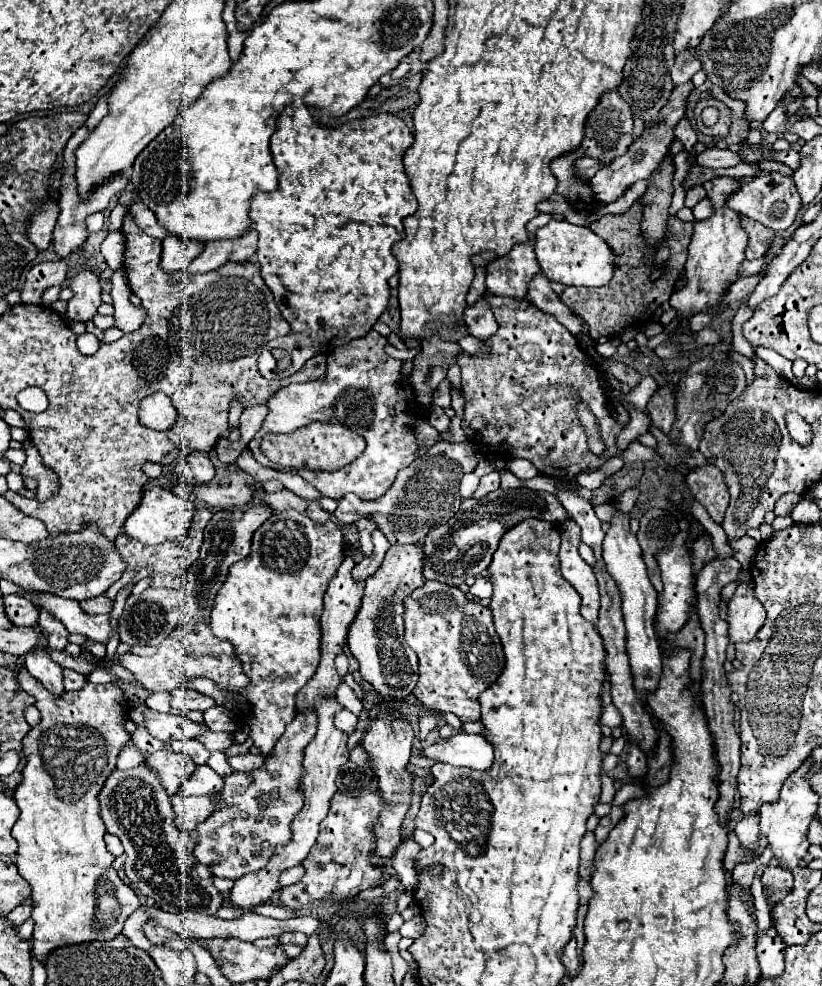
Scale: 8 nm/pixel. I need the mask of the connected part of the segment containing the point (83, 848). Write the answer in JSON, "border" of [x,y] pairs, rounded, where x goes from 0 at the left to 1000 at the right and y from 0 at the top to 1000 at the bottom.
{"border":[[[27,676],[22,684],[22,692],[33,704],[43,706],[43,710],[45,710],[43,716],[45,716],[45,720],[50,722],[50,734],[43,736],[43,738],[38,738],[38,742],[28,748],[28,765],[30,765],[33,775],[30,775],[30,779],[28,779],[28,783],[26,783],[26,785],[28,785],[28,793],[26,793],[26,795],[21,797],[21,801],[18,801],[18,813],[21,813],[23,822],[26,822],[23,832],[21,832],[18,838],[16,838],[16,850],[18,850],[21,856],[23,856],[23,862],[21,862],[21,866],[18,866],[18,876],[21,876],[21,880],[23,880],[23,886],[26,886],[26,888],[38,897],[38,901],[40,901],[40,909],[38,909],[38,911],[40,911],[40,917],[43,917],[43,923],[40,923],[43,943],[40,943],[40,951],[38,951],[38,957],[40,957],[38,961],[40,961],[43,972],[45,972],[47,976],[55,976],[55,974],[60,972],[60,966],[64,966],[64,963],[69,963],[69,961],[74,961],[74,959],[79,959],[79,957],[99,957],[99,955],[137,953],[137,951],[142,951],[142,947],[147,947],[147,943],[150,943],[150,937],[152,937],[155,929],[172,919],[172,913],[169,913],[167,905],[164,905],[159,899],[155,899],[155,897],[142,888],[142,882],[135,880],[140,868],[128,860],[128,852],[125,852],[125,848],[128,848],[128,836],[125,836],[125,832],[123,832],[123,828],[120,828],[120,811],[118,811],[118,805],[120,805],[120,801],[125,799],[128,791],[130,791],[133,785],[140,781],[140,773],[142,773],[145,761],[155,755],[155,751],[157,751],[157,746],[159,746],[159,744],[152,742],[152,738],[150,738],[150,734],[152,734],[152,730],[155,730],[157,714],[155,714],[155,708],[152,708],[152,704],[150,704],[150,700],[147,700],[142,694],[111,694],[111,692],[106,692],[101,700],[96,700],[96,702],[79,702],[79,706],[72,706],[72,708],[69,708],[69,706],[60,706],[60,701],[54,698],[50,692],[40,688],[30,676]]]}

